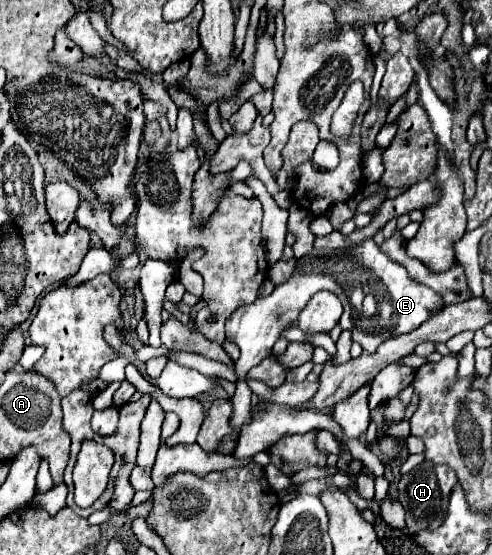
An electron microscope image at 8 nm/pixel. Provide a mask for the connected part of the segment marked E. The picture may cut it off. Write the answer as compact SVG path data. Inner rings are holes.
M367 239L359 243L359 249L345 251L341 255L331 255L331 257L305 255L297 259L295 267L297 269L293 271L293 275L287 281L279 283L271 295L259 297L255 303L235 309L235 313L231 313L231 317L225 323L227 339L235 343L241 351L241 357L235 363L235 375L237 375L235 387L237 389L231 397L231 405L233 405L233 415L229 421L231 431L241 431L253 419L253 405L251 405L253 393L247 385L249 369L259 364L263 357L271 355L271 347L275 345L275 341L281 339L283 331L287 331L293 321L297 321L299 313L305 309L307 301L317 291L327 289L341 299L343 315L341 315L339 325L343 329L349 329L353 333L353 341L361 343L365 351L375 351L377 345L383 343L383 339L387 341L389 337L403 335L403 333L417 329L423 321L427 321L431 315L435 315L443 307L441 297L437 293L433 293L425 285L419 285L415 279L411 279L407 271L403 269L403 265L391 261L385 253L381 253L381 249L375 245L373 239ZM355 289L357 291L361 289L361 293L357 293L359 295L357 305L353 301ZM367 297L375 299L375 305L369 309L369 315L363 305Z

